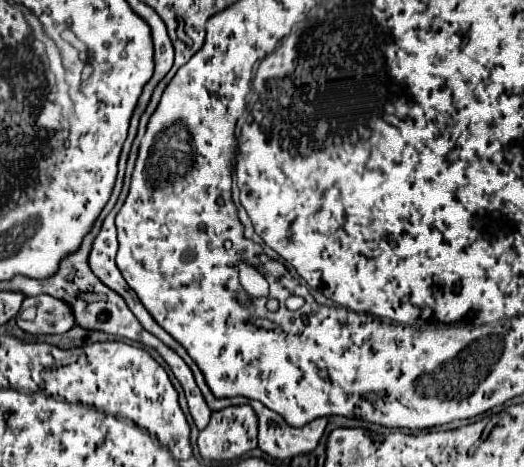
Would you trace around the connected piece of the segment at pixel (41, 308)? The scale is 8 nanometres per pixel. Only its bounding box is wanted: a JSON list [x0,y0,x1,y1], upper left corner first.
[18,294,74,334]

